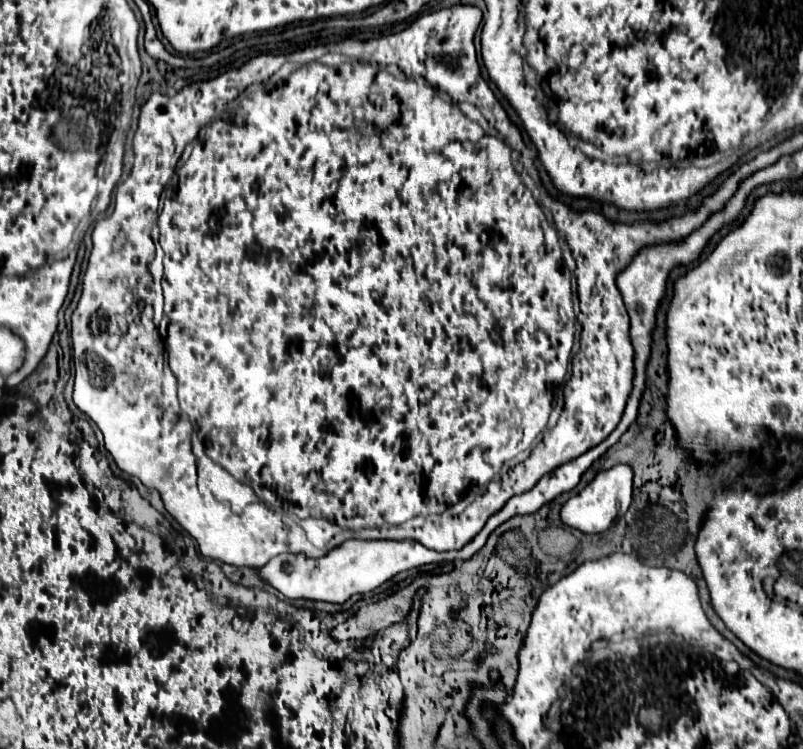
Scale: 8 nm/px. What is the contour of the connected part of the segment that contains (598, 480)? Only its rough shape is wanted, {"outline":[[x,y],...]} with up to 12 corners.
{"outline":[[629,465],[599,471],[561,507],[561,521],[603,533],[629,509]]}

